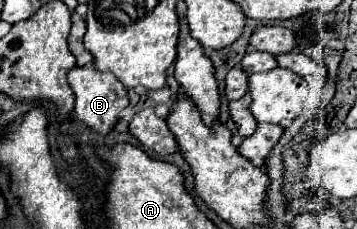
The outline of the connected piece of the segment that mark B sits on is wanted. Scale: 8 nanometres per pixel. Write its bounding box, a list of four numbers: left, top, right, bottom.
[68,67,130,135]

